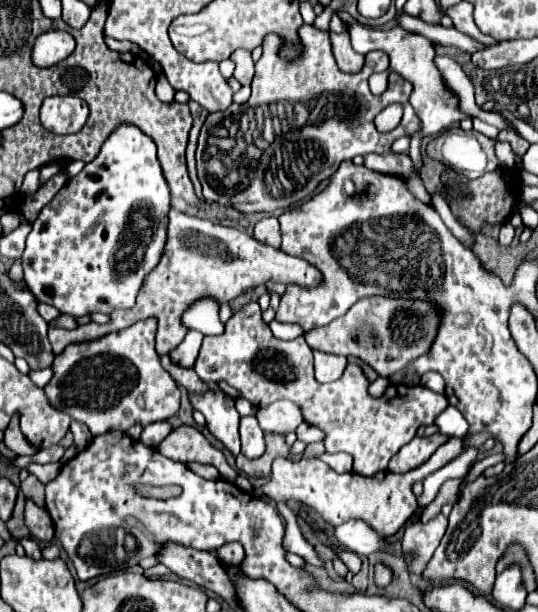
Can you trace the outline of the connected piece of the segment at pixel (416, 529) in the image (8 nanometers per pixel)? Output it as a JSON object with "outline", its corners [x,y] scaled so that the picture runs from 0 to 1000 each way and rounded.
{"outline":[[[816,840],[797,855],[783,855],[783,848],[768,848],[760,861],[753,861],[749,871],[749,897],[753,900],[779,900],[779,920],[760,920],[760,936],[783,936],[797,913],[805,910],[805,900],[812,897],[823,871],[833,859],[833,848]]]}

